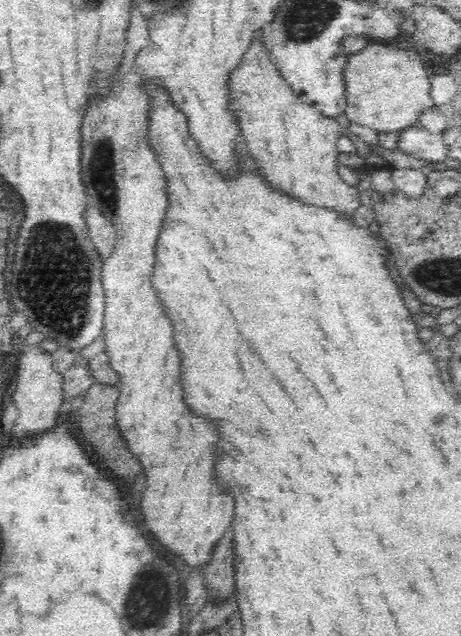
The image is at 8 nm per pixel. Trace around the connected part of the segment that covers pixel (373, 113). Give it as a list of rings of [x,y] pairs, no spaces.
[[[371,42],[369,45],[349,55],[346,77],[347,110],[346,117],[362,127],[370,127],[380,133],[400,133],[403,129],[418,125],[420,116],[427,109],[438,107],[431,96],[431,80],[426,76],[423,63],[418,55],[418,45],[413,43],[408,49]]]

